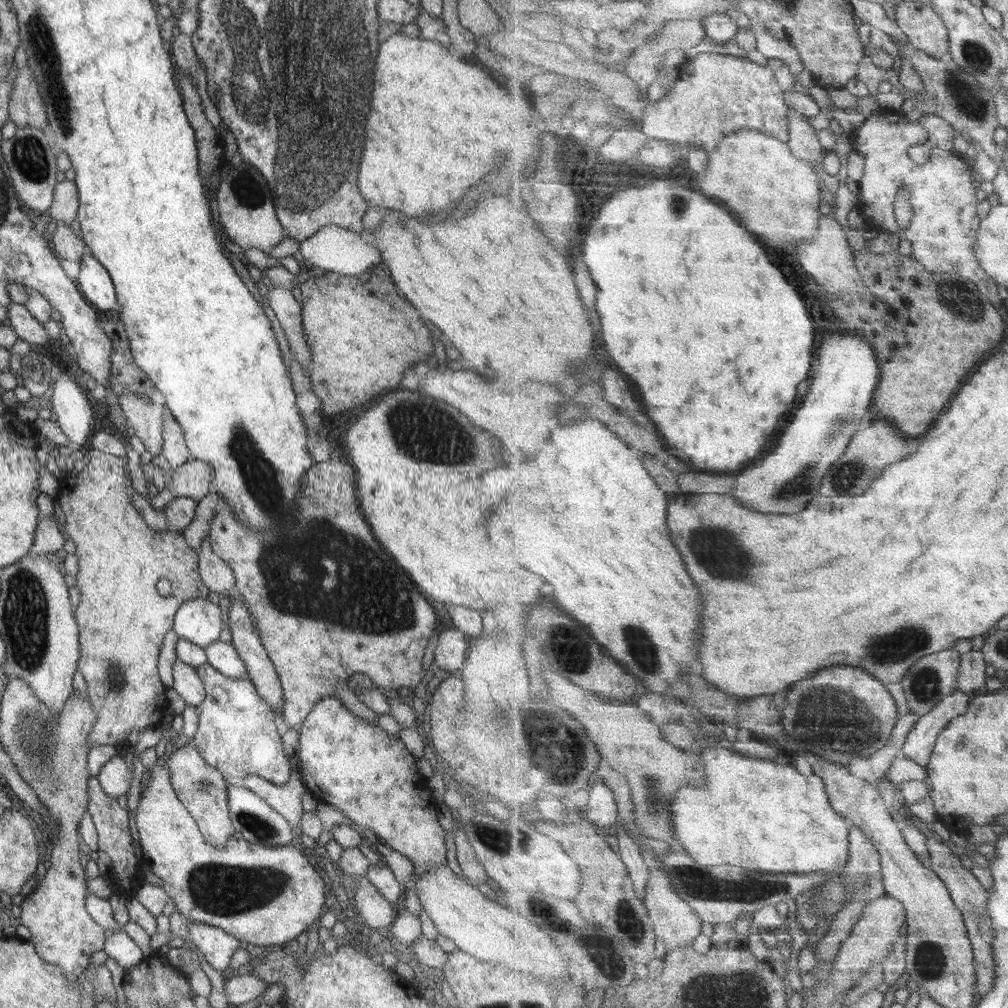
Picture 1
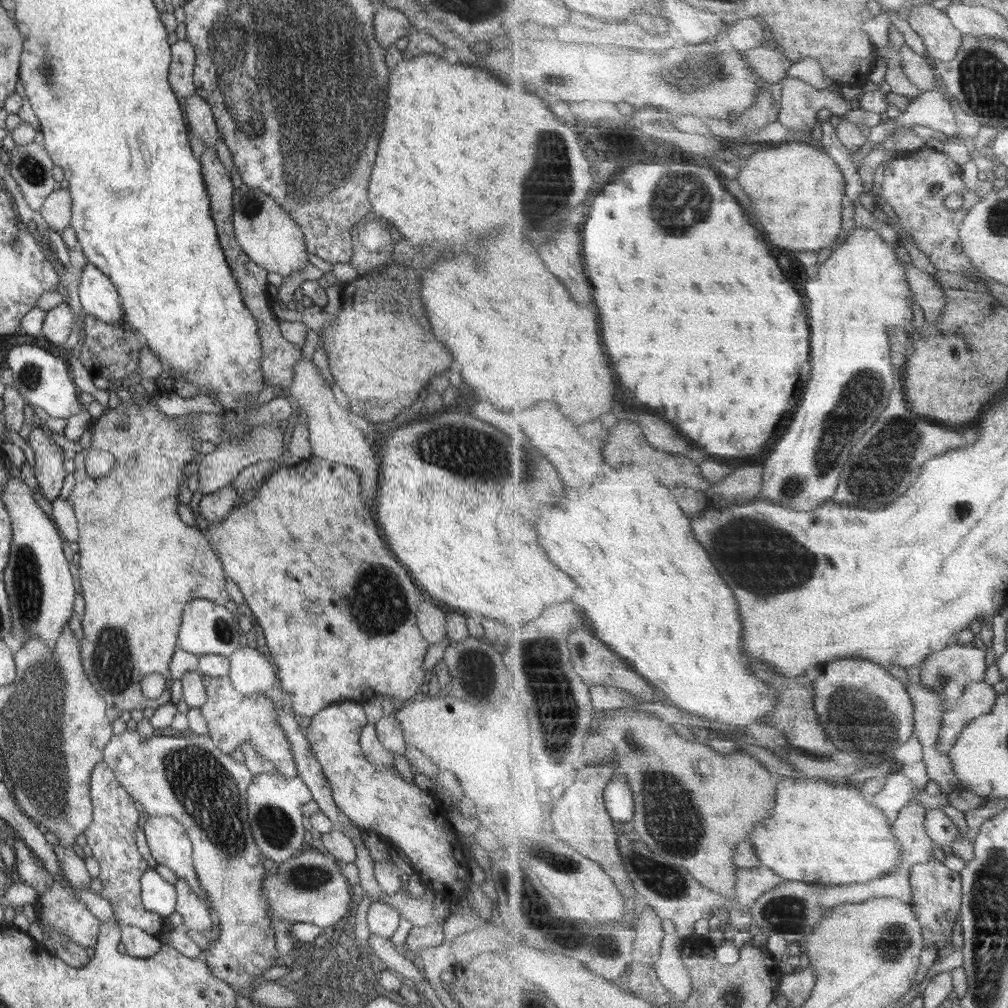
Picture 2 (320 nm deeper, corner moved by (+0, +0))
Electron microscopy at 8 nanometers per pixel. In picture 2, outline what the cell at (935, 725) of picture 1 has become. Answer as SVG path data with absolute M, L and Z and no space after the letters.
M983 680L969 683L958 704L944 712L940 740L938 740L940 751L948 753L955 746L963 729L973 719L991 713L997 697L998 694L993 690L993 685L988 682Z

